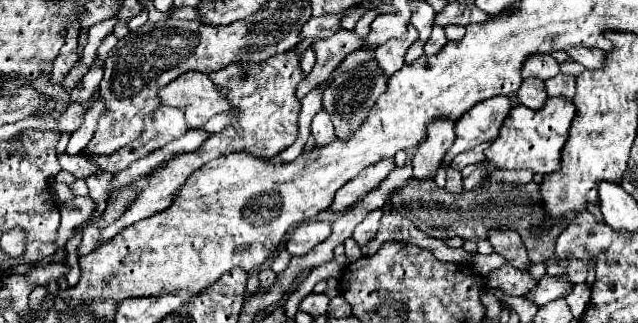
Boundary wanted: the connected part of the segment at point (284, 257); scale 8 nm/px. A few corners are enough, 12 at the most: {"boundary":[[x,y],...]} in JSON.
{"boundary":[[286,250],[274,258],[272,270],[278,275],[292,256]]}

